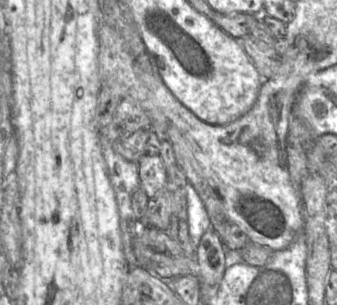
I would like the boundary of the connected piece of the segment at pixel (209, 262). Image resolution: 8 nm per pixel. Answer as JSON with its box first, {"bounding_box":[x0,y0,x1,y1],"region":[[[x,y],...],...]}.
{"bounding_box":[196,229,227,286],"region":[[[208,229],[196,248],[201,283],[219,286],[227,269],[226,248],[213,229]]]}

